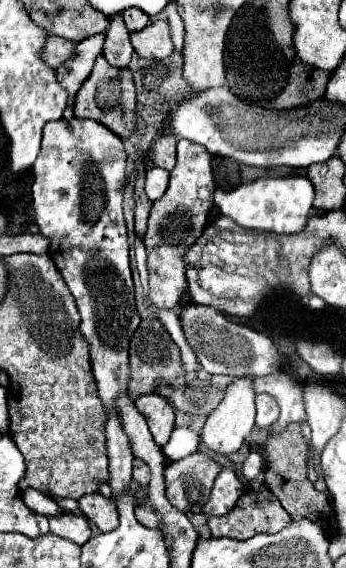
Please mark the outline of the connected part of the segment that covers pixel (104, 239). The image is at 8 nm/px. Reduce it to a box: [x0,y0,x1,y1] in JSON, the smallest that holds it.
[32,117,140,499]

